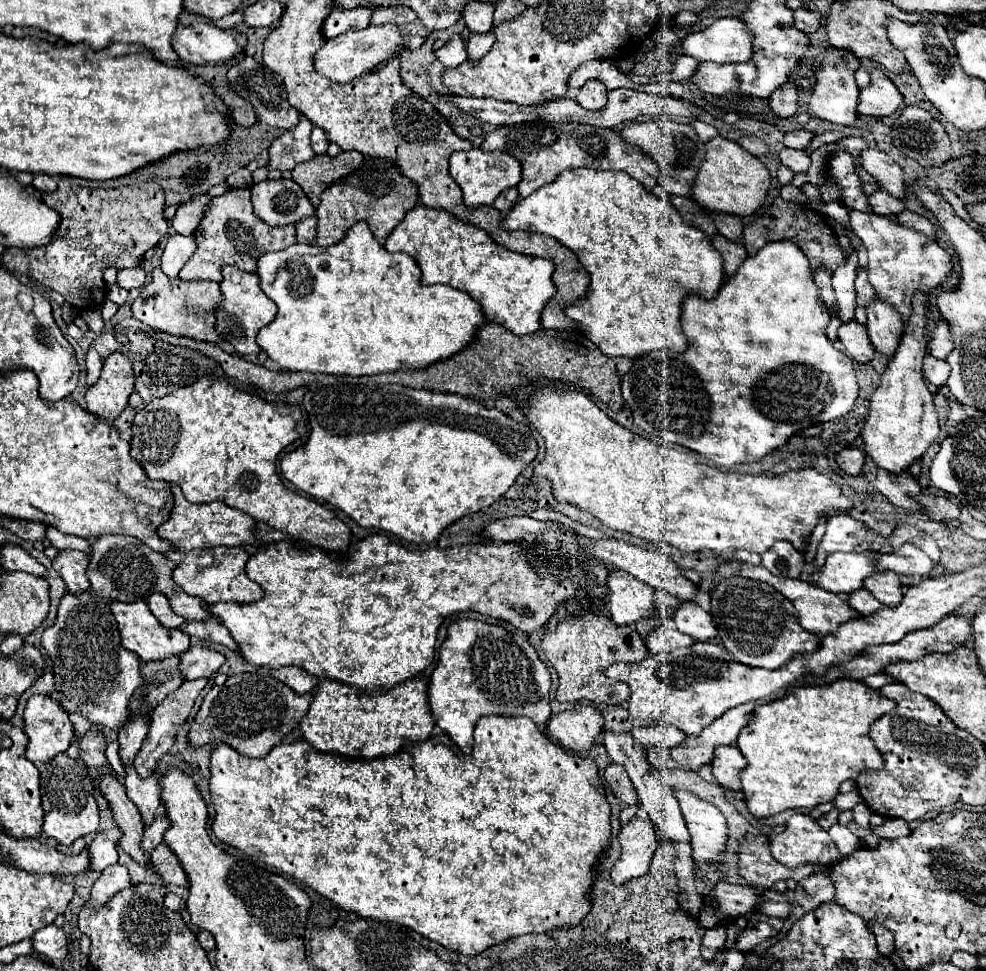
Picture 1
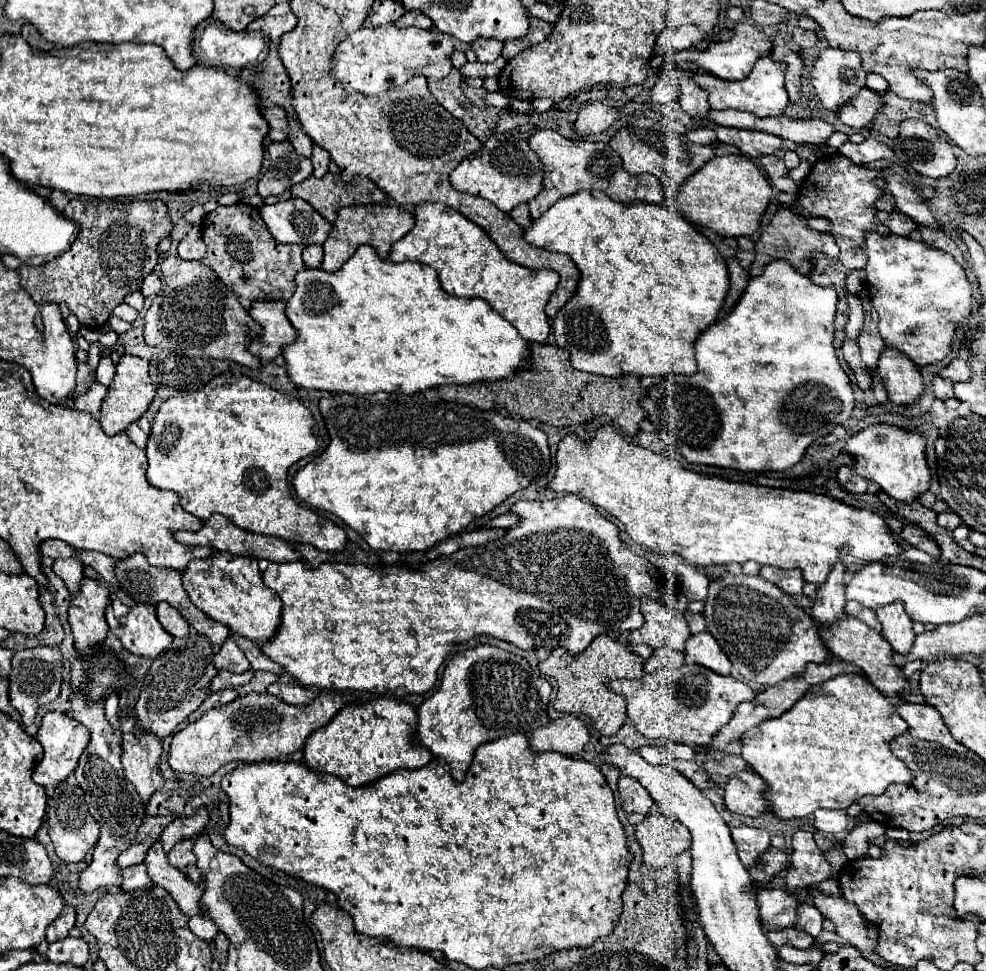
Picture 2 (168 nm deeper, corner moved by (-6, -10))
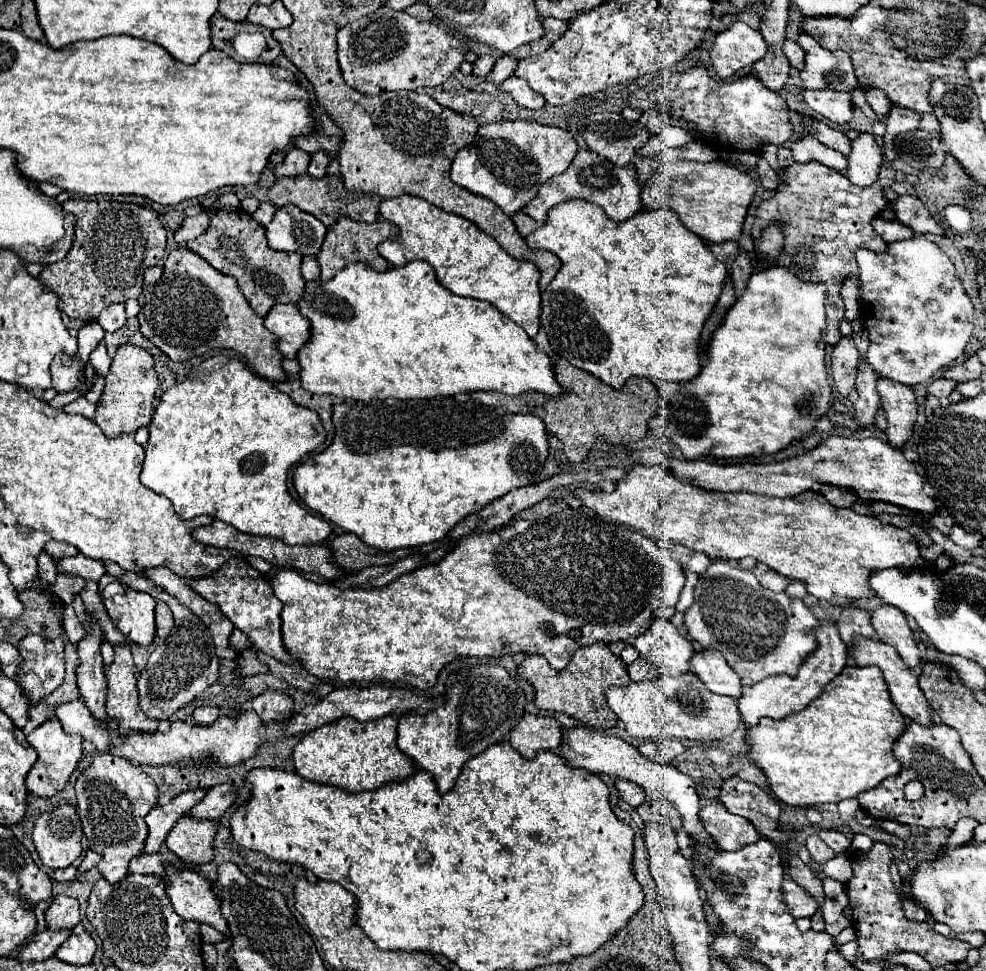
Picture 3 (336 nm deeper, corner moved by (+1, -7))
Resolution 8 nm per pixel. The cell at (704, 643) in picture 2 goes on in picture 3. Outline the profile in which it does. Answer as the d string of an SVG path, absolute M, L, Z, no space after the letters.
M717 651L695 653L691 659L691 669L711 693L741 697L741 677L727 665L723 657L717 655Z

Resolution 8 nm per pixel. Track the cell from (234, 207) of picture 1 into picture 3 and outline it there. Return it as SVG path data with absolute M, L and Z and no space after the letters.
M241 207L235 211L219 211L211 217L209 229L187 243L187 249L199 253L223 275L231 275L251 309L265 317L277 303L297 303L303 297L305 281L301 277L301 255L271 251L265 239L265 227L259 225Z

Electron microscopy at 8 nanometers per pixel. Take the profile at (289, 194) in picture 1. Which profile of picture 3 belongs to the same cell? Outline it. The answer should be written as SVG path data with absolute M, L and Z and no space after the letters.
M295 205L277 209L273 221L265 229L271 249L293 251L303 257L317 255L327 233L319 219Z

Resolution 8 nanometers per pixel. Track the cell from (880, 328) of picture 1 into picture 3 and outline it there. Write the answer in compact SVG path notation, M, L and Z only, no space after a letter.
M879 379L877 381L877 391L881 395L881 407L887 413L887 443L891 443L893 449L903 449L903 445L911 439L913 435L913 425L915 425L915 417L917 417L917 401L915 401L915 393L911 387L903 387L901 383L891 383L887 379Z

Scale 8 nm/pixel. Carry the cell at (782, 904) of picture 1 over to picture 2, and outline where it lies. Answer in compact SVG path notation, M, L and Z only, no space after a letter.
M798 904L796 908L796 922L794 922L794 928L800 928L804 932L808 932L810 936L818 936L822 932L822 914L816 906L812 904Z

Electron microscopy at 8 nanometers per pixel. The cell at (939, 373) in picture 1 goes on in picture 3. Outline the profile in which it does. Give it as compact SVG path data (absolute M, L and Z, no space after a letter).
M941 377L941 379L935 379L935 381L929 385L929 393L935 395L935 397L939 397L939 399L945 399L945 397L951 395L951 391L955 389L955 385L957 385L957 383L955 383L953 379Z

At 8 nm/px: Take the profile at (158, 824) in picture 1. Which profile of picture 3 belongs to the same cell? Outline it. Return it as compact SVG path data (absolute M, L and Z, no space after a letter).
M223 783L223 785L215 785L207 791L205 799L199 801L189 815L193 815L195 819L221 819L223 813L235 803L237 799L237 787L233 783Z

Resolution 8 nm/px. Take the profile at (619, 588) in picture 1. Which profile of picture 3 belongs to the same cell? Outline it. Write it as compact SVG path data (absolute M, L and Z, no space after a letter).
M657 617L651 621L647 633L639 635L633 641L633 647L639 651L641 659L657 667L659 673L675 677L691 669L689 661L695 653L693 645L677 633L671 621L663 621Z

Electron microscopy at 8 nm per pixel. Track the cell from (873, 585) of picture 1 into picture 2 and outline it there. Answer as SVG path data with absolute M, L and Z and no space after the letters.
M898 600L886 606L878 606L876 616L882 624L882 634L890 642L890 646L900 654L908 654L912 650L916 634L912 630L912 620L908 618L904 604Z

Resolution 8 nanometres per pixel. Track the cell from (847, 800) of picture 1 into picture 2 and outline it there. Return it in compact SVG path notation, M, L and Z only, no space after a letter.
M816 810L814 826L830 834L846 834L846 826L848 826L846 810Z

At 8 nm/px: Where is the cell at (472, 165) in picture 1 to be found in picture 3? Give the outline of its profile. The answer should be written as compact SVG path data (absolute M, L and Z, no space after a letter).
M499 121L499 123L487 123L479 127L475 139L457 151L453 165L451 165L451 179L453 183L465 187L471 193L477 193L481 197L491 199L497 203L505 215L515 215L525 209L525 205L535 199L539 187L547 183L553 175L563 173L573 157L577 153L577 141L571 137L569 131L559 129L559 127L547 127L531 121Z

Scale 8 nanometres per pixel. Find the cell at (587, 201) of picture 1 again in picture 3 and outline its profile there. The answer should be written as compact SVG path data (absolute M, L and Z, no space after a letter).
M567 201L567 203L559 203L559 207L553 207L549 211L549 217L545 221L543 227L539 227L535 233L531 233L527 239L527 245L531 249L545 249L551 251L559 257L561 261L561 269L555 275L555 279L549 283L549 287L541 293L541 327L545 329L547 337L549 337L549 345L553 349L555 355L565 357L571 365L599 377L603 383L611 385L613 389L621 389L625 385L625 381L629 377L647 377L647 379L659 379L659 381L675 381L675 383L683 383L689 381L693 377L699 375L701 371L701 361L699 361L699 337L703 331L703 325L707 321L707 317L711 315L725 277L727 277L727 265L723 261L717 261L707 243L697 237L695 233L691 233L675 215L675 211L671 209L659 209L659 211L639 211L637 215L633 215L631 219L623 221L623 223L615 223L611 219L607 219L607 215L603 215L601 207L595 207L593 203L587 201Z

